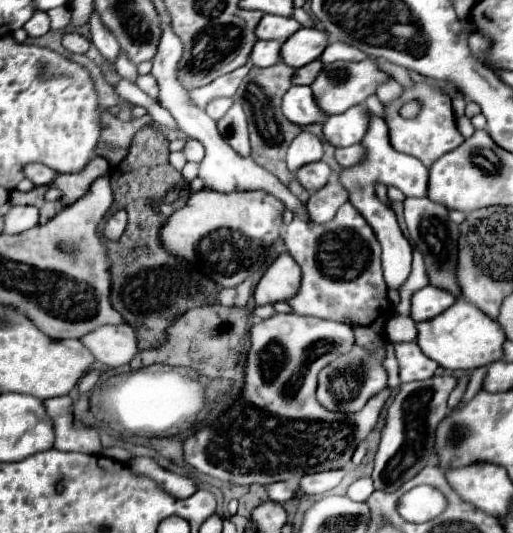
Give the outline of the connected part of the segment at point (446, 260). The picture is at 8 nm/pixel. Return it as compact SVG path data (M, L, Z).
M406 198L404 200L404 216L406 216L406 226L410 232L410 238L414 242L418 242L416 246L424 254L428 284L442 288L446 292L452 292L452 296L456 296L456 298L462 298L460 284L456 280L460 228L456 222L450 220L448 208L444 208L440 204L432 204L428 198Z

